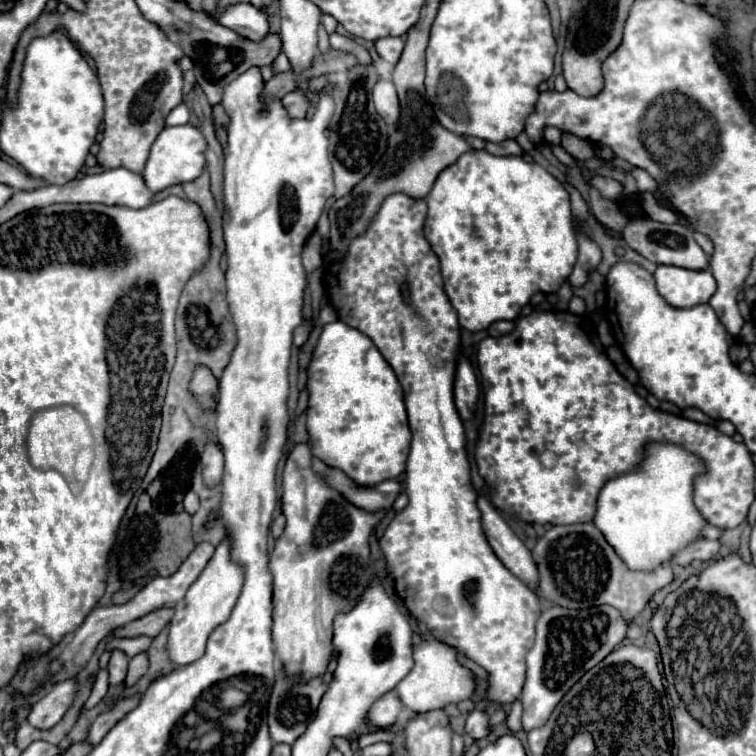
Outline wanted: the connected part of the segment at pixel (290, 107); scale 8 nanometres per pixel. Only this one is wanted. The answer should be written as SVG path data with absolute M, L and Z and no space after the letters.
M294 90L294 92L286 94L286 96L282 98L282 102L284 102L286 110L290 112L290 116L294 116L294 118L306 116L306 112L308 112L308 108L310 108L310 100L308 100L308 96L304 96L302 90Z

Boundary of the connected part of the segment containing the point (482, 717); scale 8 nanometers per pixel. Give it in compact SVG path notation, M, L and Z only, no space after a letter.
M472 710L466 718L466 734L472 738L486 738L492 732L492 726L488 722L488 714L482 710Z

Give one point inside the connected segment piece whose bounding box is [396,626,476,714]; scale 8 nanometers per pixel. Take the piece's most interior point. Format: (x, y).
(438, 678)

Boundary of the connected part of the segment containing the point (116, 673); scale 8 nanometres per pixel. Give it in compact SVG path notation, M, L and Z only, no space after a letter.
M114 650L112 658L108 662L108 672L110 672L110 684L112 686L124 684L126 668L128 668L128 656L122 650Z

